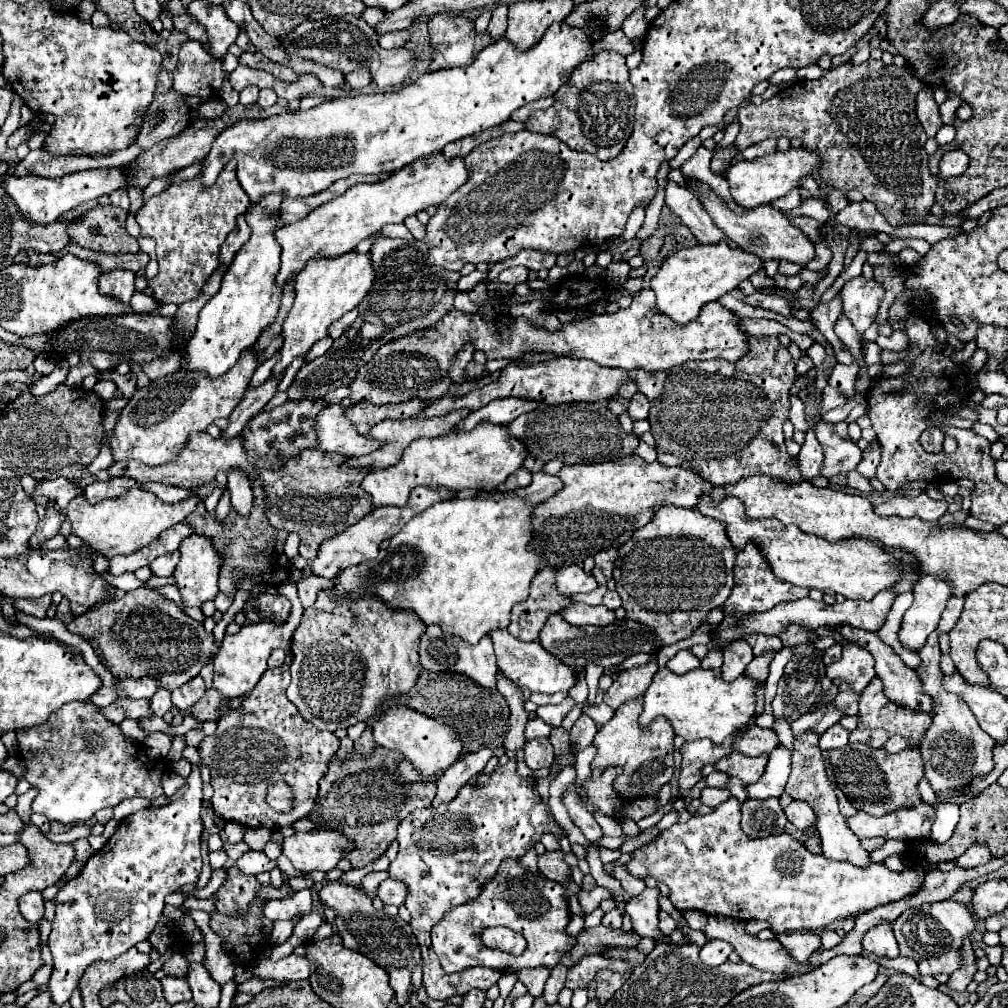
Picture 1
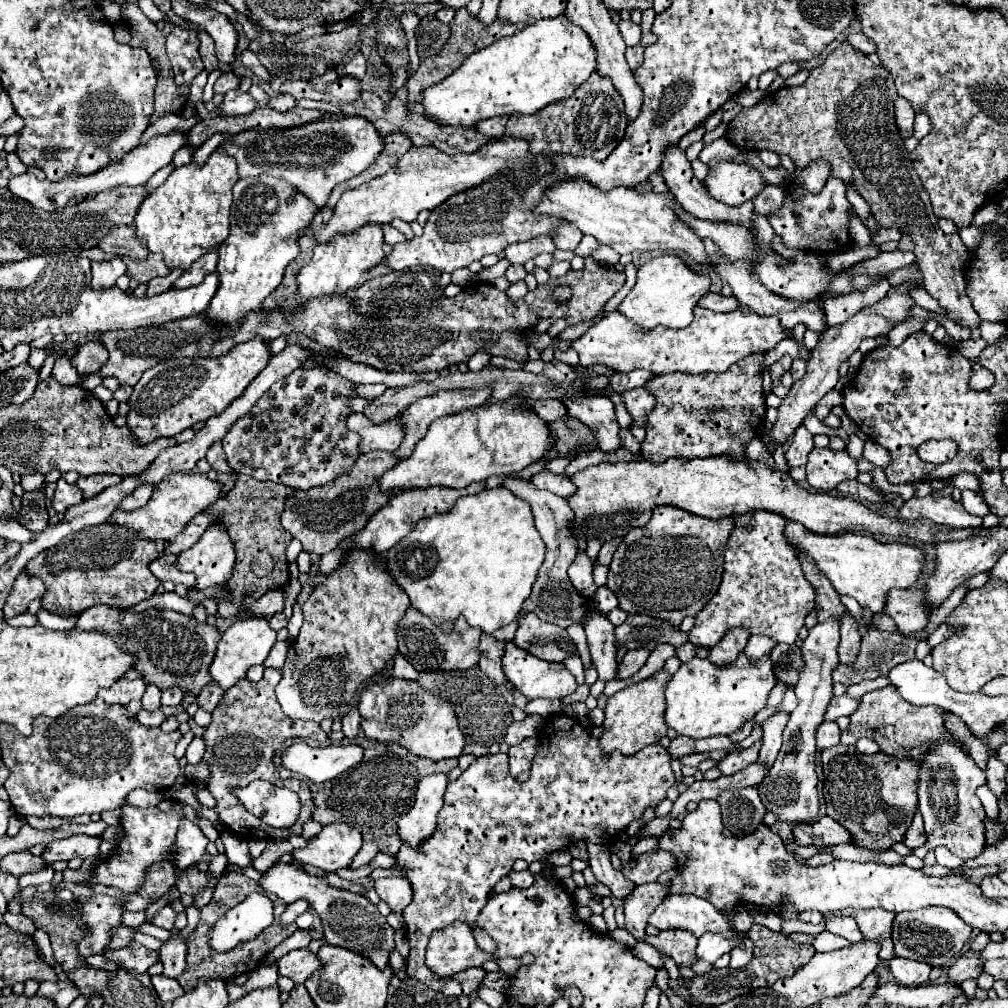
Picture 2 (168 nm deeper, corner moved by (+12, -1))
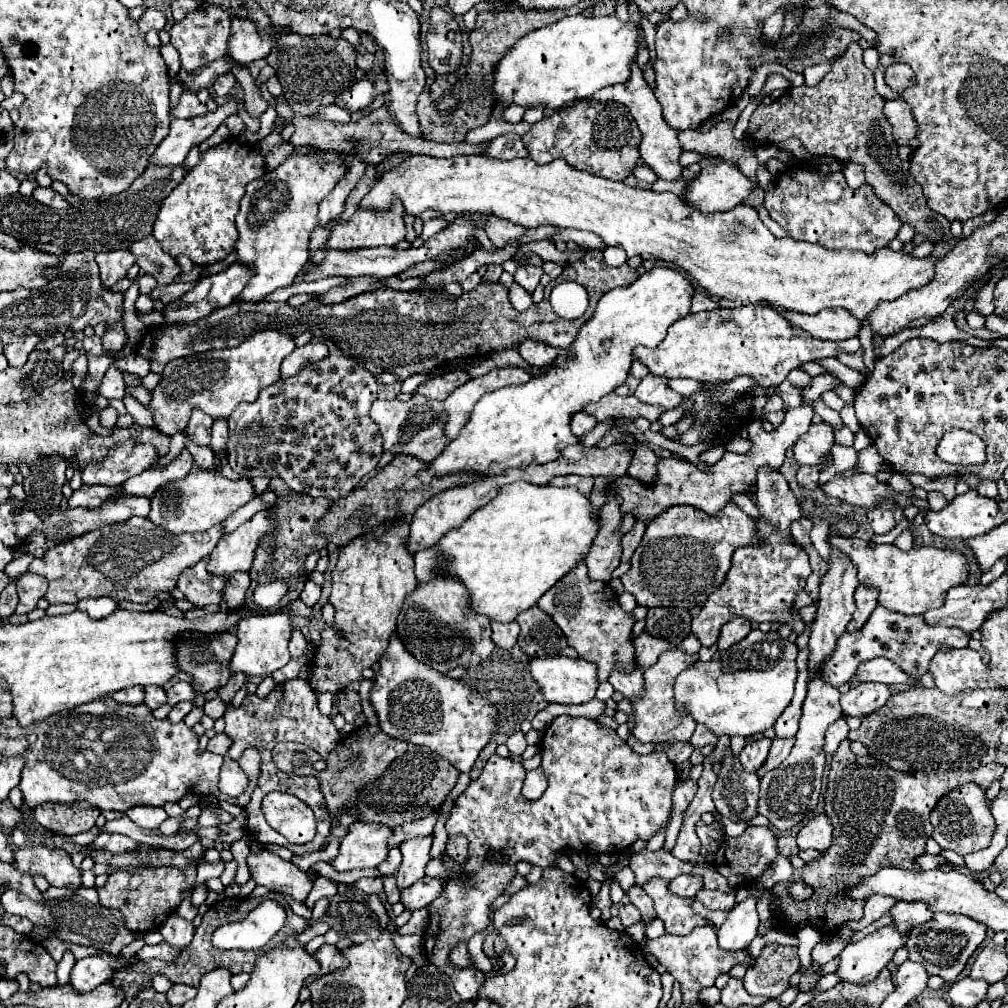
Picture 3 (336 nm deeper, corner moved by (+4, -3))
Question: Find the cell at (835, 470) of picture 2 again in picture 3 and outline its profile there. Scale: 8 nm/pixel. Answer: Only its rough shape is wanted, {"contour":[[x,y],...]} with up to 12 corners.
{"contour":[[865,472],[845,478],[835,474],[821,490],[865,510],[877,496],[893,498],[901,508],[905,494]]}

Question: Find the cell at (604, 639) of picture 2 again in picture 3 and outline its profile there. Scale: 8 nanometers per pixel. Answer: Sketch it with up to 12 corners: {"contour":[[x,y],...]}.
{"contour":[[639,668],[611,672],[609,684],[625,698],[643,692],[643,672]]}

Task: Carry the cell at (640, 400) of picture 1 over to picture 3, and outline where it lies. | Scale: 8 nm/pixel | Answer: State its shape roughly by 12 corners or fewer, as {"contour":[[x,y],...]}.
{"contour":[[647,374],[635,390],[641,402],[673,410],[681,394],[667,378]]}

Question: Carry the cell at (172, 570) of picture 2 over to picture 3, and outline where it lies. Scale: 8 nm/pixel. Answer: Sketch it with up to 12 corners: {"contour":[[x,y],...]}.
{"contour":[[207,558],[183,570],[177,588],[197,608],[219,604],[227,578]]}

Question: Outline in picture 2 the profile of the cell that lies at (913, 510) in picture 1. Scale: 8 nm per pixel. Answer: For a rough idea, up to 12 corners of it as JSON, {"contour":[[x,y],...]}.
{"contour":[[953,496],[911,498],[899,520],[927,518],[947,528],[983,526]]}

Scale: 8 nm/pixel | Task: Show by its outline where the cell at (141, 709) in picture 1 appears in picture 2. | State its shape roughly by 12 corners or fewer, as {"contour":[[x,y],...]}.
{"contour":[[141,710],[135,716],[143,726],[161,726],[161,710]]}

